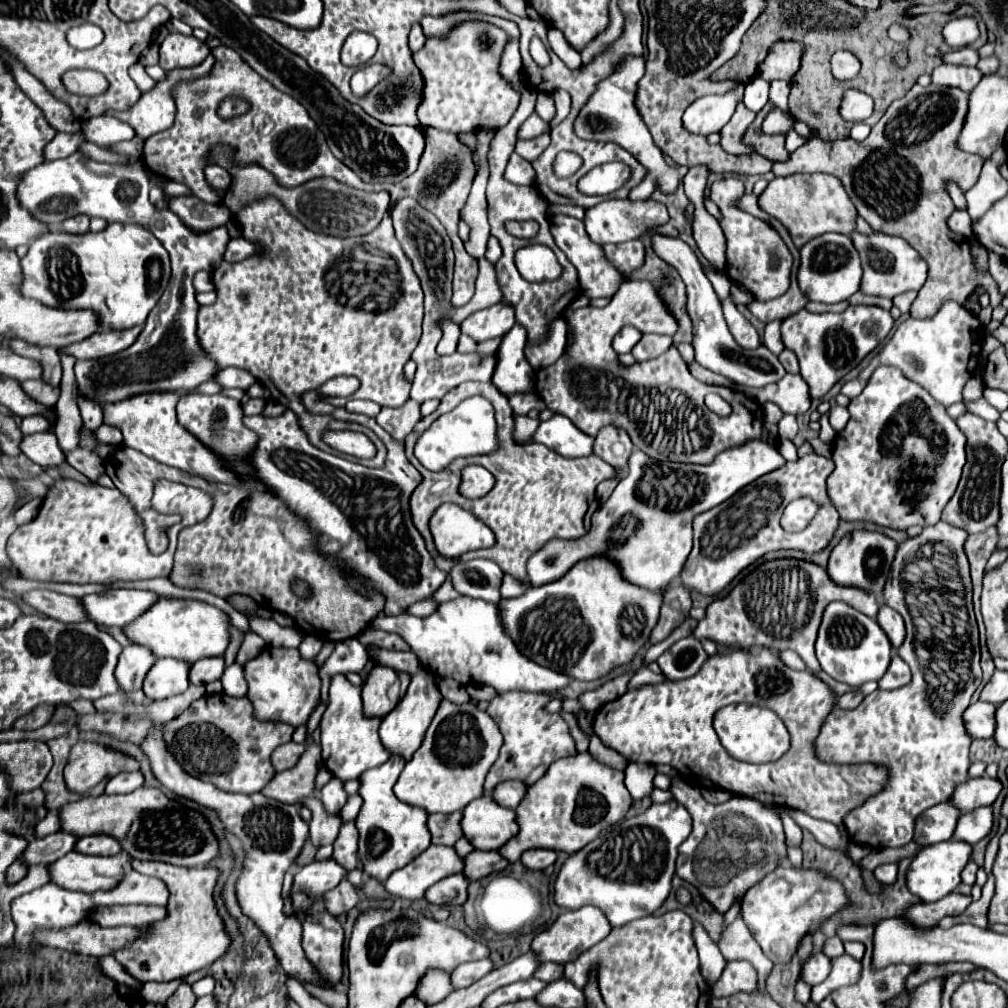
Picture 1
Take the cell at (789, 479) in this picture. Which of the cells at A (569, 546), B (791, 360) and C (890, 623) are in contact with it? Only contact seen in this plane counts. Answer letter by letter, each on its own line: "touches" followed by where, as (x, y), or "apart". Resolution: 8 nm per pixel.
A: touches (717, 505)
B: apart
C: apart

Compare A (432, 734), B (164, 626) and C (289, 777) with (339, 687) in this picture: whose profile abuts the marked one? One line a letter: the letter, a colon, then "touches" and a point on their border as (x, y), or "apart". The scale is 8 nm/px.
A: apart
B: apart
C: touches (321, 754)

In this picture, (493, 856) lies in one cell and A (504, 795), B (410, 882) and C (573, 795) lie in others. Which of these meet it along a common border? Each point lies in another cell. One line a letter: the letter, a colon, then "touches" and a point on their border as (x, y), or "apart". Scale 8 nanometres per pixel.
A: apart
B: touches (463, 864)
C: touches (504, 857)

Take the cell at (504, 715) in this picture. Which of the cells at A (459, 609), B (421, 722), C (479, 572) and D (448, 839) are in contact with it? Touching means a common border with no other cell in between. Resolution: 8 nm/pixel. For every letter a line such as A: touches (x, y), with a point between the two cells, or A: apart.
A: touches (524, 691)
B: apart
C: apart
D: apart

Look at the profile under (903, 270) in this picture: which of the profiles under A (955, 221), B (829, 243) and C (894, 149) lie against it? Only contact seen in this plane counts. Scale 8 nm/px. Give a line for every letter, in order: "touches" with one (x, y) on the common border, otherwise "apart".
A: apart
B: touches (860, 260)
C: touches (913, 248)

